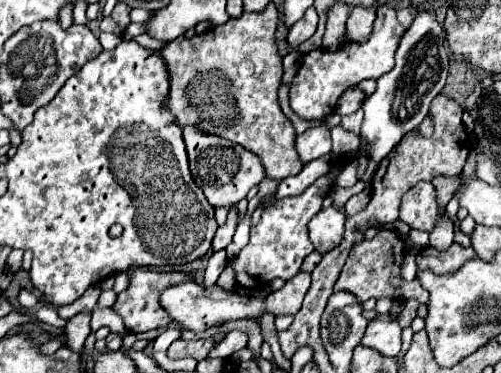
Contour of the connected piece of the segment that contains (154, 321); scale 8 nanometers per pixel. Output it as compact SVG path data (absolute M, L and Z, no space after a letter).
M133 267L127 271L127 275L129 275L129 287L117 295L113 309L121 315L125 329L131 333L145 333L145 331L169 327L169 323L173 319L169 317L169 313L165 313L165 309L159 303L163 289L195 279L195 273L185 273L185 271L167 271L165 273L165 271L151 271L147 267Z

